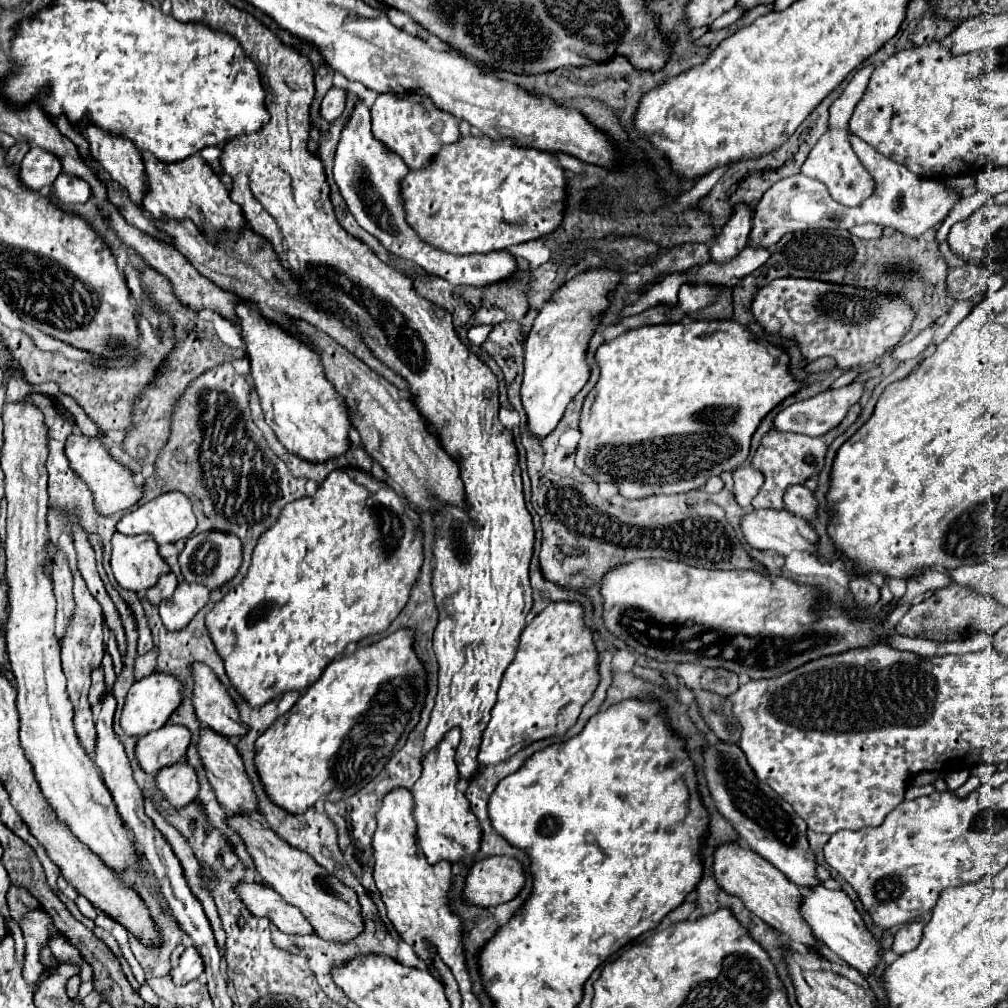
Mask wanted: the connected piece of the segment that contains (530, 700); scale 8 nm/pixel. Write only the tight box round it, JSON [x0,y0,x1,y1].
[478,602,600,766]

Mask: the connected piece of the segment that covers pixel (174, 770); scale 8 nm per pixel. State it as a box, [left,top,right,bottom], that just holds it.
[156,760,200,808]

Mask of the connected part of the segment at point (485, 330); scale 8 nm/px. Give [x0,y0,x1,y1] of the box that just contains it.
[468,326,492,346]

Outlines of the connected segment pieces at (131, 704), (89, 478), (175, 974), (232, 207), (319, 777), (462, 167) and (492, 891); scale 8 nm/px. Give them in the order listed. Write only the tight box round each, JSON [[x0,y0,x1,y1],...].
[[120,672,184,736],[66,432,144,514],[170,946,204,984],[142,150,246,234],[256,628,426,812],[402,136,566,254],[464,856,526,906]]

